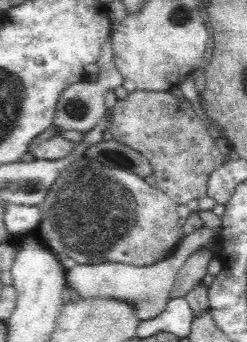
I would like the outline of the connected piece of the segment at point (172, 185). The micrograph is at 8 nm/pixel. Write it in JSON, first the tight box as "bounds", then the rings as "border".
{"bounds":[108,91,228,204],"border":[[[136,91],[130,93],[128,97],[123,97],[123,100],[118,100],[112,112],[108,129],[112,139],[139,151],[149,161],[156,179],[155,185],[175,201],[175,204],[186,204],[192,199],[206,195],[210,173],[224,165],[228,157],[219,151],[216,139],[211,136],[208,127],[203,124],[184,97],[172,96],[170,92]]]}

